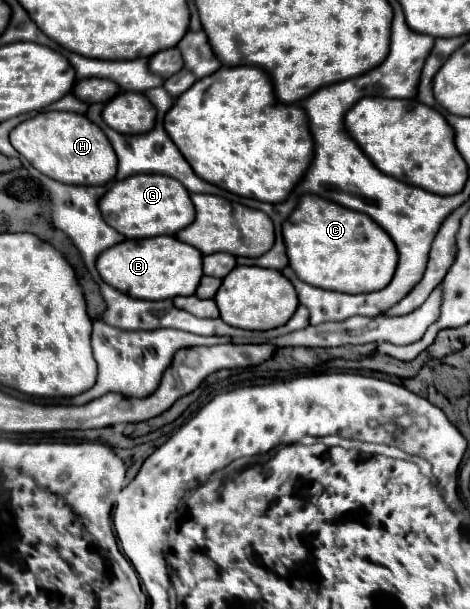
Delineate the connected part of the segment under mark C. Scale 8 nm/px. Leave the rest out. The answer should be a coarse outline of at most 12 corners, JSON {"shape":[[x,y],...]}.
{"shape":[[304,194],[282,226],[296,276],[344,294],[390,284],[370,216]]}

